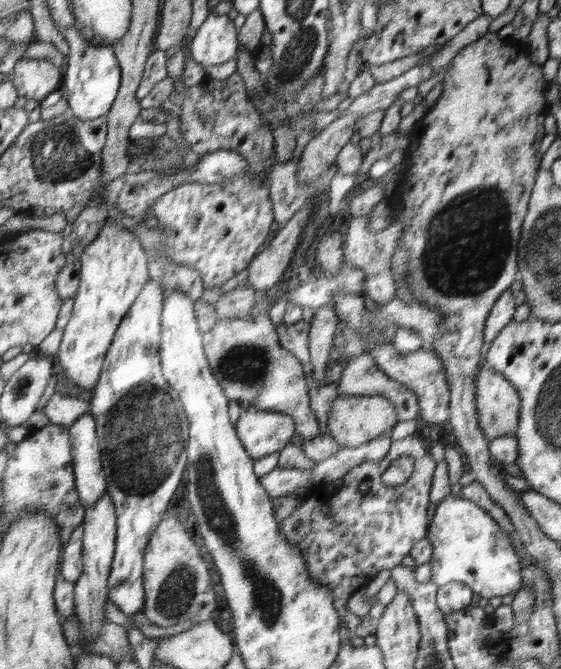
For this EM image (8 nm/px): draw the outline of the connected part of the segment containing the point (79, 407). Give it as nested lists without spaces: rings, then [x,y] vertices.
[[[55,392],[42,408],[50,423],[62,425],[66,429],[70,428],[84,411],[90,412],[90,402],[78,398],[75,393],[62,395]]]

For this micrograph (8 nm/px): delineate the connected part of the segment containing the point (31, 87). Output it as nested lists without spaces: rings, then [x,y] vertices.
[[[21,58],[12,73],[10,81],[16,87],[18,96],[39,102],[56,88],[60,80],[58,68],[45,59]]]

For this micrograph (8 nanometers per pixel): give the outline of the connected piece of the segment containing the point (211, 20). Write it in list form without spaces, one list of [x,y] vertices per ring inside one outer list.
[[[210,11],[195,32],[190,46],[190,57],[206,67],[222,64],[236,57],[238,50],[233,20],[227,15],[219,16]]]

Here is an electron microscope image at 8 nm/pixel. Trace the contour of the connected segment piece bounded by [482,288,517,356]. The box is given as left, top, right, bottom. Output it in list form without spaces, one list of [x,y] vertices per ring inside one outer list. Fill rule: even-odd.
[[[510,288],[506,289],[498,299],[496,299],[496,303],[494,303],[494,306],[490,309],[490,314],[484,325],[483,356],[487,354],[490,344],[492,344],[494,338],[498,336],[498,332],[513,320],[516,308],[516,298]]]

